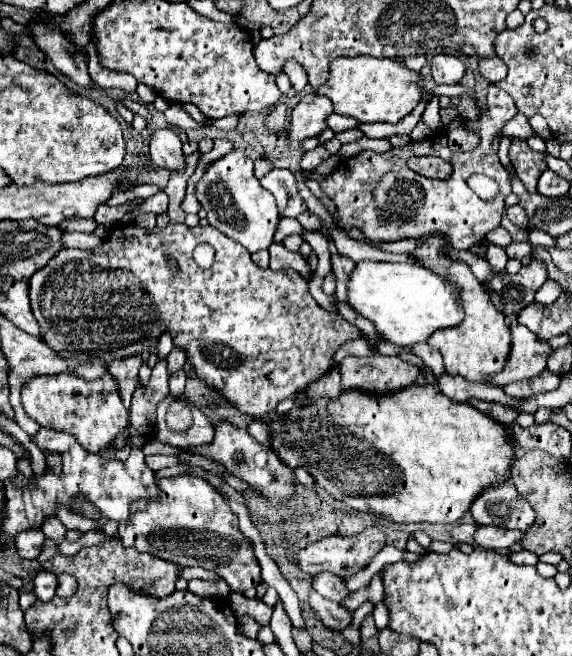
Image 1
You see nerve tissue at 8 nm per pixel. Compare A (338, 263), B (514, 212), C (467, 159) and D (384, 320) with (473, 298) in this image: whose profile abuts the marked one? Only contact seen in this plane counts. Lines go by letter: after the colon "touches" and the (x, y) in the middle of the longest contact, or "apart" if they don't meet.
A: apart
B: apart
C: touches (436, 234)
D: touches (461, 298)

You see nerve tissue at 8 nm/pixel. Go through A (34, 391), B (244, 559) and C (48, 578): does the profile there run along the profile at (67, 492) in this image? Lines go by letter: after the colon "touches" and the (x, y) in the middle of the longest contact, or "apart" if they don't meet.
A: touches (78, 442)
B: touches (142, 498)
C: apart

